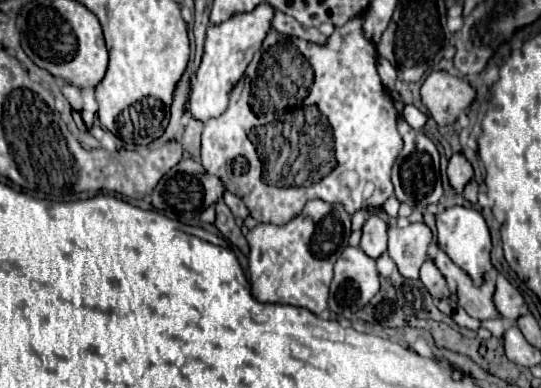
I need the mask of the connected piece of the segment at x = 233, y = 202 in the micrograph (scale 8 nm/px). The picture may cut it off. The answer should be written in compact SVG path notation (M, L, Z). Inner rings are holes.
M225 191L225 203L227 203L227 207L231 209L231 213L235 215L235 217L247 217L249 215L249 209L245 207L245 203L237 197L237 195L233 195L233 193L229 193L229 191Z

